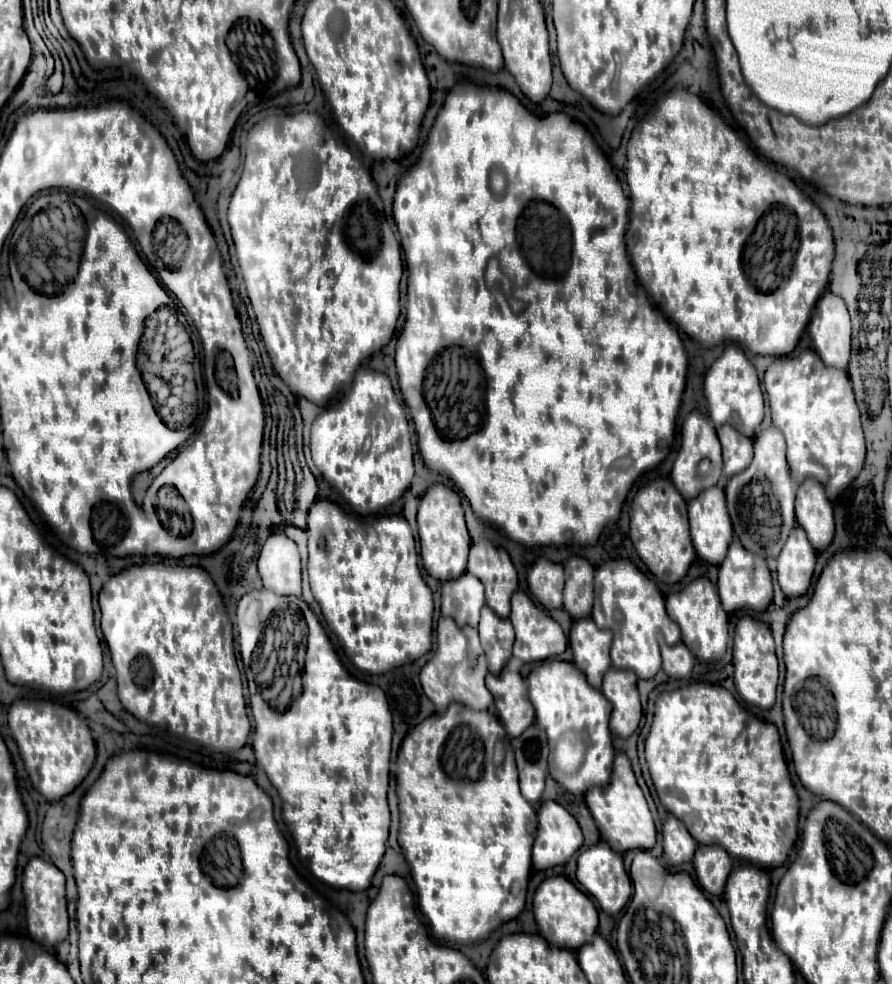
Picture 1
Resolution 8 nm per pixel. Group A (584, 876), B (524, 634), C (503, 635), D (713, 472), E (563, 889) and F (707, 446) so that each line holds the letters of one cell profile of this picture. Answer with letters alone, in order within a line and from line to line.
A
B
C
D F
E

